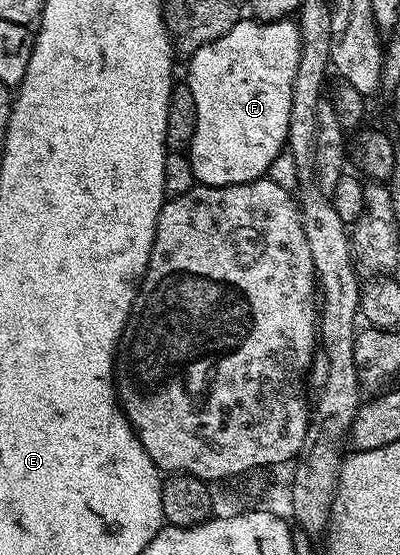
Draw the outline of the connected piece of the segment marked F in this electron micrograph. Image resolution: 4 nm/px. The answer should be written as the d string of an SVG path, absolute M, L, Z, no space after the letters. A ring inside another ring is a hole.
M253 17L242 18L234 27L227 29L223 37L203 45L191 56L188 56L189 76L187 82L191 89L191 97L195 97L197 106L197 120L195 121L195 137L188 149L188 157L191 161L194 180L203 187L226 187L227 185L239 185L250 183L256 179L268 176L271 161L279 157L281 151L286 150L287 121L291 121L291 89L295 85L295 69L299 69L299 57L301 56L301 34L296 22L292 18L283 18L273 22L258 22Z

